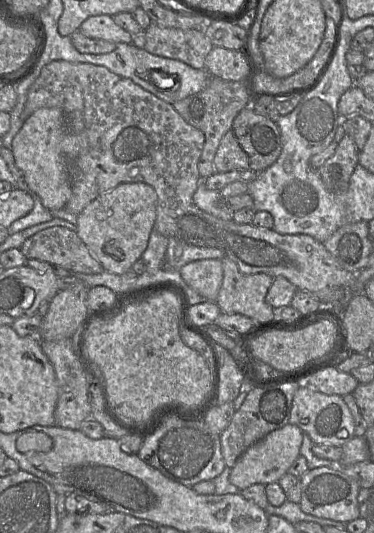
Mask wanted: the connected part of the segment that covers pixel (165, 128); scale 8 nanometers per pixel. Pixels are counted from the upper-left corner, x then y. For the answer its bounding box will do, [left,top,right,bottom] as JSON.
[21,61,358,304]

